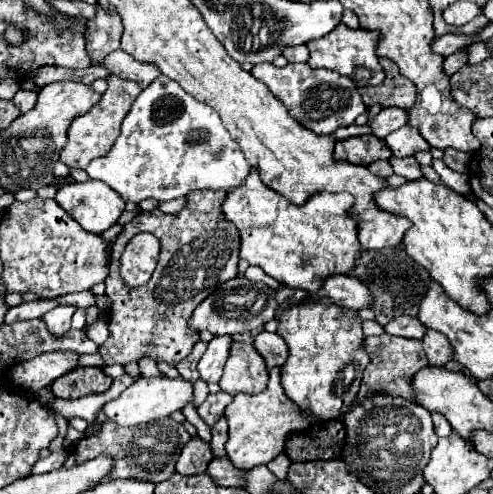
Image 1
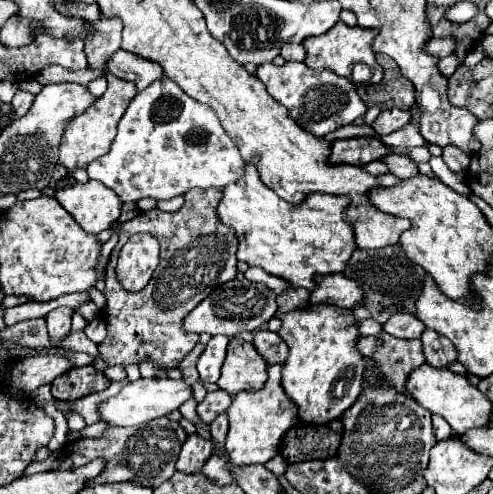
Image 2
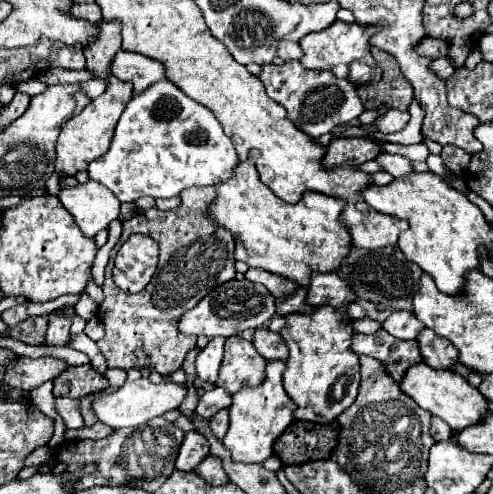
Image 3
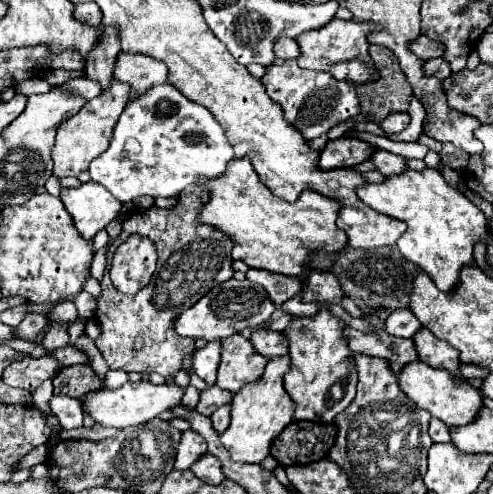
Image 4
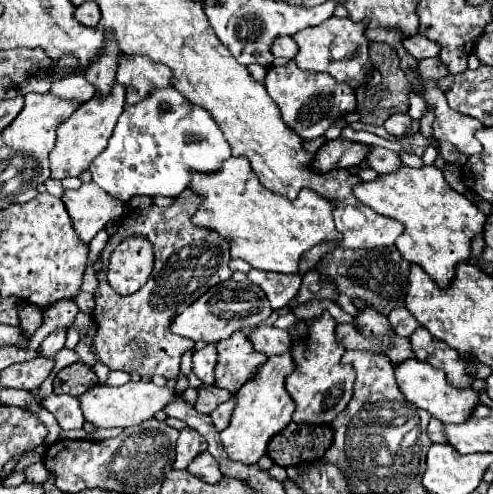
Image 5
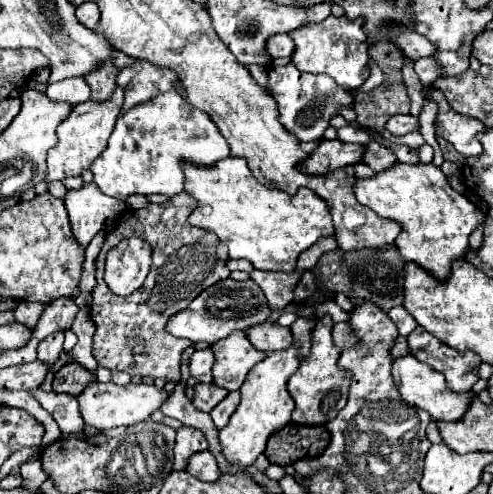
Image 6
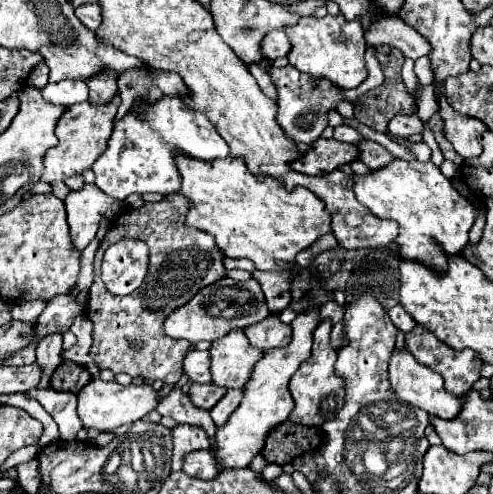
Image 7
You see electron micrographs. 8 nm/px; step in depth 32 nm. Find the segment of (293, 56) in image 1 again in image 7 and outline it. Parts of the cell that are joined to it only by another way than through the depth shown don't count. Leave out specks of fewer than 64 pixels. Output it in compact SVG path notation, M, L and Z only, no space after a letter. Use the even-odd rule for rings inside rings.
M282 30L280 32L268 32L268 36L264 36L264 44L260 44L260 48L262 48L266 58L276 60L276 58L288 54L290 40Z

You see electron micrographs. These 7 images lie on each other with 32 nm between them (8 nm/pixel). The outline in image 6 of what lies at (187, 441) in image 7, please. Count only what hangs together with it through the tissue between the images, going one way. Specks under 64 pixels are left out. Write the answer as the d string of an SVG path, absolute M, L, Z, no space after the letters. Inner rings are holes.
M182 426L176 430L176 446L174 446L173 470L184 470L186 460L200 450L206 450L208 442L204 440L204 434L196 428Z

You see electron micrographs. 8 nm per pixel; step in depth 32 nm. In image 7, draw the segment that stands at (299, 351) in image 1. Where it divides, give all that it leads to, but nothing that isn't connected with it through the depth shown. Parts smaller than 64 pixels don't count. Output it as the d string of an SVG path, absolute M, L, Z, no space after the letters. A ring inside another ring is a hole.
M324 320L314 330L314 344L312 344L312 356L300 364L296 374L290 380L290 392L296 402L290 420L304 424L304 426L322 426L330 418L330 414L344 404L344 384L334 374L334 362L336 362L336 350L330 346L330 320Z

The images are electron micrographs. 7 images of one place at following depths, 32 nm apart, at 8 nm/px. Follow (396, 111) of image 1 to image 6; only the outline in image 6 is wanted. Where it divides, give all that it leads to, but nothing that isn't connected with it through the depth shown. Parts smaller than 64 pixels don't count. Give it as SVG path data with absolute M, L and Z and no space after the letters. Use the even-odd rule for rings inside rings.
M398 114L398 116L392 116L386 124L386 130L392 134L392 136L406 136L410 132L418 132L420 130L420 122L418 122L418 116L412 116L412 114Z

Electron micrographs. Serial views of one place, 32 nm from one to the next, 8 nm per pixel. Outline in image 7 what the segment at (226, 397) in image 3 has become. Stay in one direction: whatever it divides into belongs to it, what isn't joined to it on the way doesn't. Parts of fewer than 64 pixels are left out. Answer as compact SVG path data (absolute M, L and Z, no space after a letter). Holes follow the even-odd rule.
M210 382L210 384L192 384L188 396L194 402L194 406L210 410L224 394L226 394L226 388L220 388Z

